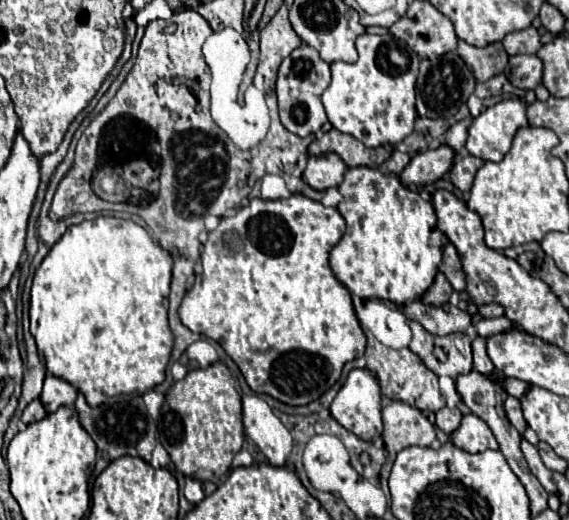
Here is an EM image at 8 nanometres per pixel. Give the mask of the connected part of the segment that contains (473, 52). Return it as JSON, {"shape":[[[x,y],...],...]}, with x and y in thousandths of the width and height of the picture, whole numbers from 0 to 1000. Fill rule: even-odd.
{"shape":[[[807,77],[807,96],[810,112],[817,115],[817,123],[831,135],[835,154],[838,158],[852,158],[870,142],[880,142],[891,127],[895,104],[888,100],[880,81],[866,81],[859,88],[828,88],[814,77]]]}

